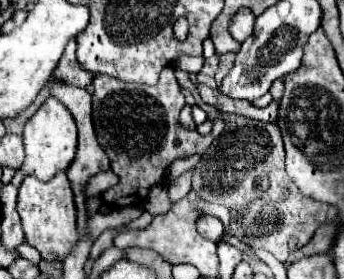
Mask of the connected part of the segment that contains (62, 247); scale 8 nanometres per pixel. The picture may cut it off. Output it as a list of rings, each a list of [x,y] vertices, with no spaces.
[[[58,172],[52,180],[38,180],[34,174],[28,174],[18,190],[18,214],[22,220],[22,230],[26,242],[34,246],[46,260],[64,260],[66,254],[78,242],[76,230],[76,204],[66,172]]]

